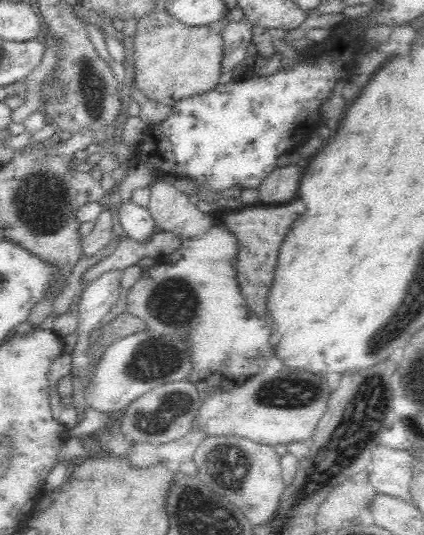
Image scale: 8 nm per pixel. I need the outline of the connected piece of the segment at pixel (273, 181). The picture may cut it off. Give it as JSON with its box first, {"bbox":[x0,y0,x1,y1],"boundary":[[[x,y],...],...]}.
{"bbox":[257,161,304,206],"boundary":[[[299,161],[283,167],[275,167],[264,182],[261,182],[261,187],[257,188],[259,190],[257,203],[265,202],[265,205],[276,206],[287,204],[298,198],[298,189],[303,174],[304,169],[299,166]]]}

